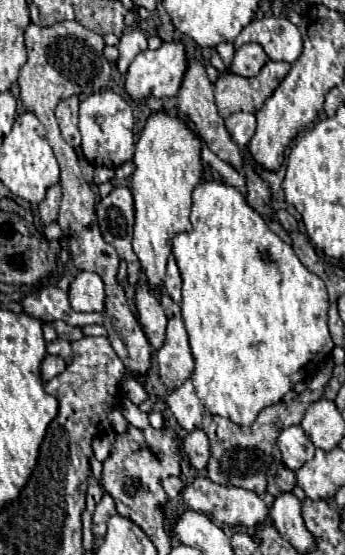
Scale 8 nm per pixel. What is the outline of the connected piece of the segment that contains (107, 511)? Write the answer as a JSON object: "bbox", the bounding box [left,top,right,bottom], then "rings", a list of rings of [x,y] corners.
{"bbox":[93,494,117,538],"rings":[[[105,494],[105,496],[101,498],[101,502],[97,504],[97,508],[95,508],[95,514],[93,514],[93,534],[95,534],[97,538],[103,538],[103,536],[105,536],[105,532],[107,532],[107,522],[109,522],[109,518],[111,518],[115,512],[117,512],[117,510],[115,510],[113,498],[111,498],[109,494]]]}

